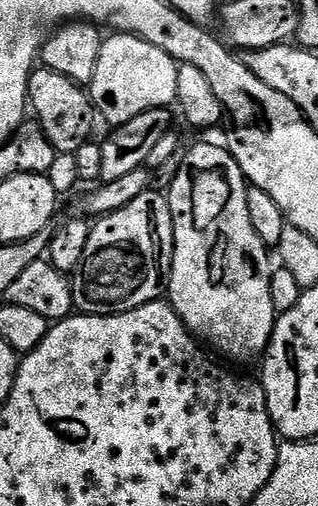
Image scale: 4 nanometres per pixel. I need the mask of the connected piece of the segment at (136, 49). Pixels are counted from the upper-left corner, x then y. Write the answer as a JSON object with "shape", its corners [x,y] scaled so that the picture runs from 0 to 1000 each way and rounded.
{"shape":[[[355,63],[321,81],[311,126],[299,126],[299,150],[274,164],[280,200],[302,231],[365,253],[425,237],[465,217],[531,213],[557,198],[560,123],[513,95],[475,87],[425,67]]]}

